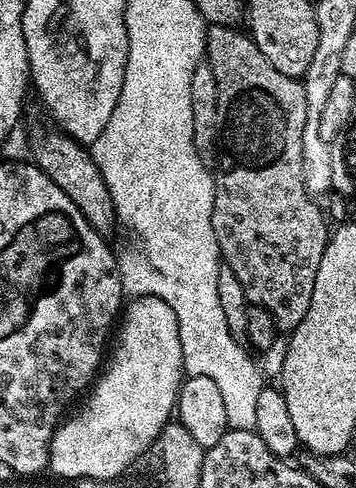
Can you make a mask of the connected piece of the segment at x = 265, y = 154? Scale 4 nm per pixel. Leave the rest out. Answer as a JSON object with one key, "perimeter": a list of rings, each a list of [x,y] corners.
{"perimeter":[[[211,24],[207,28],[207,46],[205,49],[205,62],[213,70],[213,79],[217,82],[217,114],[219,115],[219,135],[221,148],[227,151],[227,157],[223,160],[223,173],[218,173],[215,180],[215,201],[213,202],[213,234],[217,238],[219,255],[222,263],[237,274],[241,282],[241,290],[245,290],[245,298],[248,305],[269,310],[276,329],[280,333],[290,334],[295,327],[305,318],[309,310],[309,302],[313,298],[313,282],[317,282],[317,266],[321,266],[321,254],[325,254],[329,239],[329,227],[323,212],[318,208],[316,201],[307,193],[307,187],[303,181],[303,159],[301,158],[301,134],[305,130],[305,90],[302,83],[296,77],[281,74],[261,50],[252,42],[246,31],[238,32],[238,27],[230,24]]]}

